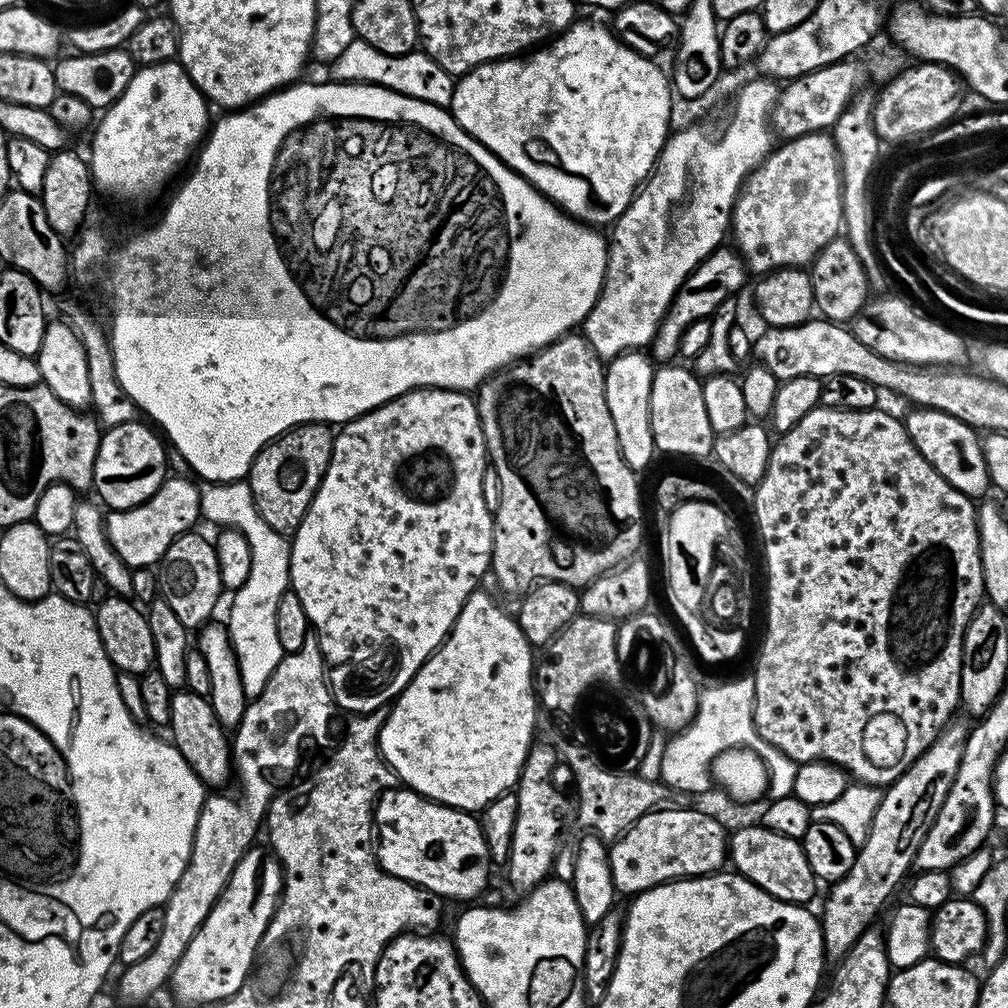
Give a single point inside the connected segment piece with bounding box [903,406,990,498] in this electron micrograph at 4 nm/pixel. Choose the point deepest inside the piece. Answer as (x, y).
(951, 446)

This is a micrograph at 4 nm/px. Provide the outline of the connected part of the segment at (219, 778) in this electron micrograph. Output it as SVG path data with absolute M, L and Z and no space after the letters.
M187 690L173 691L170 702L170 718L167 727L172 728L171 743L184 755L186 762L196 771L205 785L220 784L230 776L230 765L234 756L230 751L230 740L225 729L220 727L212 709L212 700L208 696L199 696L197 692Z

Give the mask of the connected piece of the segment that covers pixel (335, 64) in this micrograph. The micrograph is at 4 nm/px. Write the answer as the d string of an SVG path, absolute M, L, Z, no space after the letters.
M355 39L334 58L329 65L329 79L334 82L363 82L377 84L390 89L403 96L409 96L415 100L421 100L427 104L433 104L439 108L452 108L452 96L456 93L456 84L452 73L439 64L437 60L429 58L423 50L413 50L401 56L391 56L374 46L370 46L365 40Z

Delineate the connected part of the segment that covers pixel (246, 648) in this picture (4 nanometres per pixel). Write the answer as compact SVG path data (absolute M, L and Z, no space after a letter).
M247 479L232 480L228 484L205 483L200 488L200 510L205 521L208 519L212 524L231 526L250 542L250 574L246 582L231 593L232 609L228 612L226 631L230 637L230 647L236 653L245 697L255 698L262 695L273 670L286 655L278 638L276 611L282 594L290 588L288 567L292 546L289 537L278 534L278 530L270 530L270 526L262 522L262 514L258 514L254 506Z

